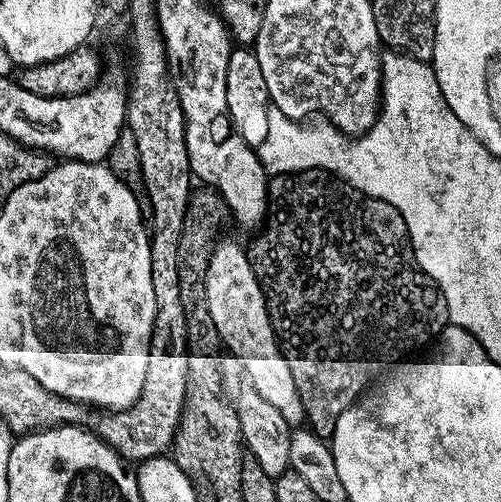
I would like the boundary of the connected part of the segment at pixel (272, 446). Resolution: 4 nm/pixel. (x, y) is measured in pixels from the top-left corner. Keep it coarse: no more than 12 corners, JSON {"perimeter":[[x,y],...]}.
{"perimeter":[[218,361],[245,449],[277,479],[289,469],[291,425],[260,398],[244,362]]}

